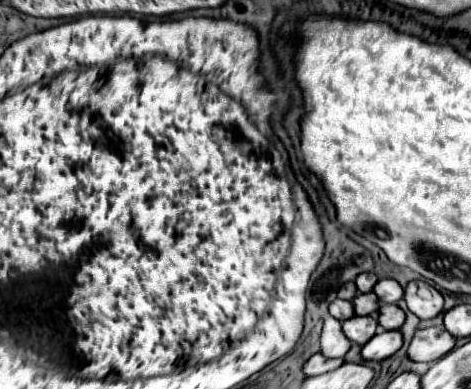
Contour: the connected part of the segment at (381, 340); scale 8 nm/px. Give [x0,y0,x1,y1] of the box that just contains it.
[362,331,402,361]

